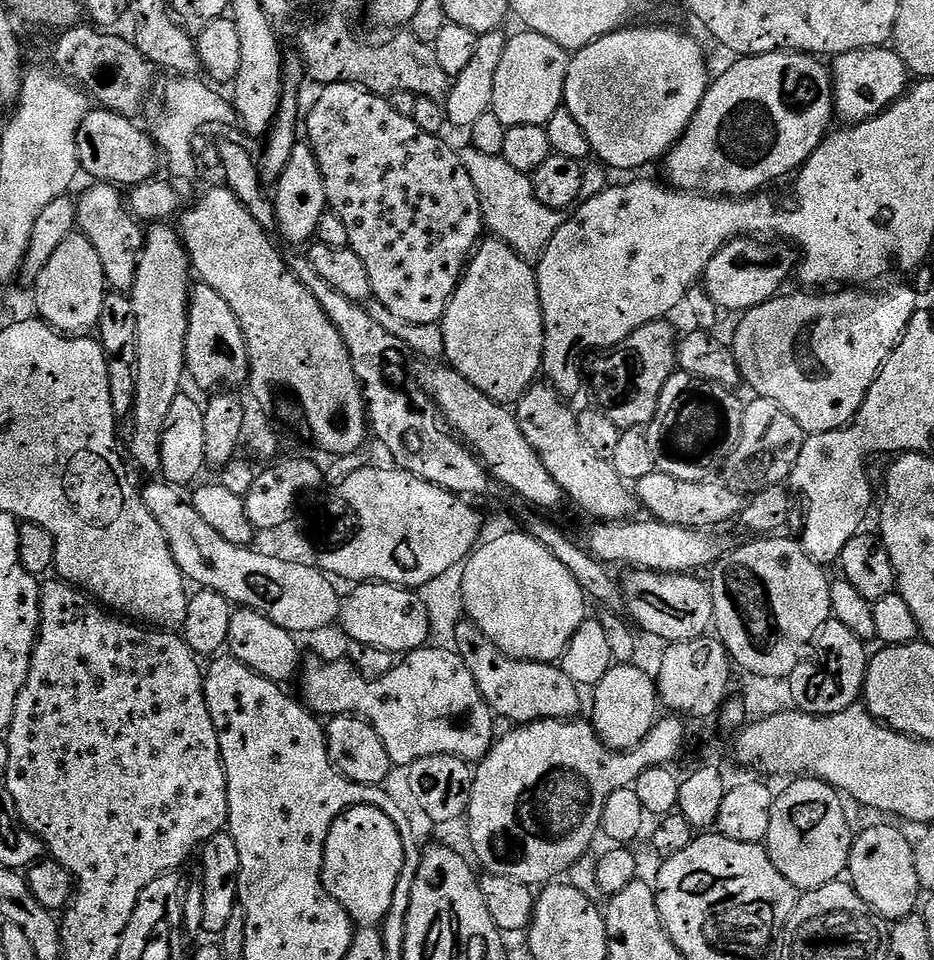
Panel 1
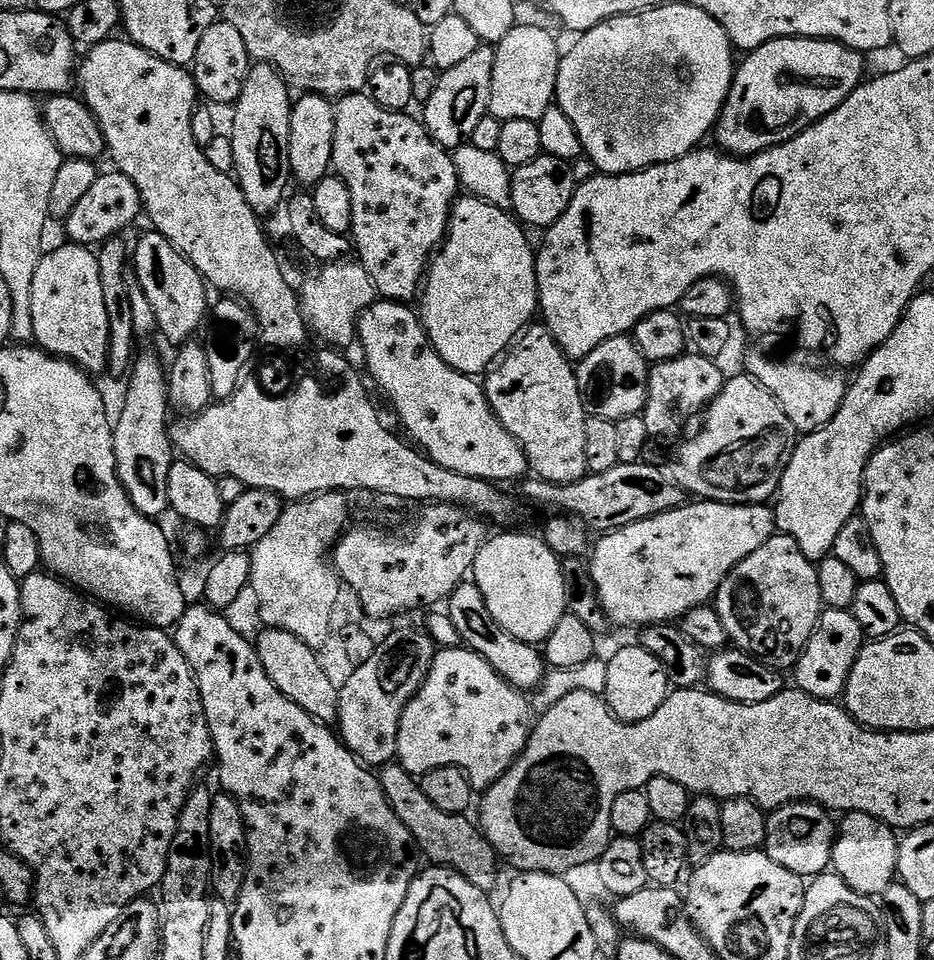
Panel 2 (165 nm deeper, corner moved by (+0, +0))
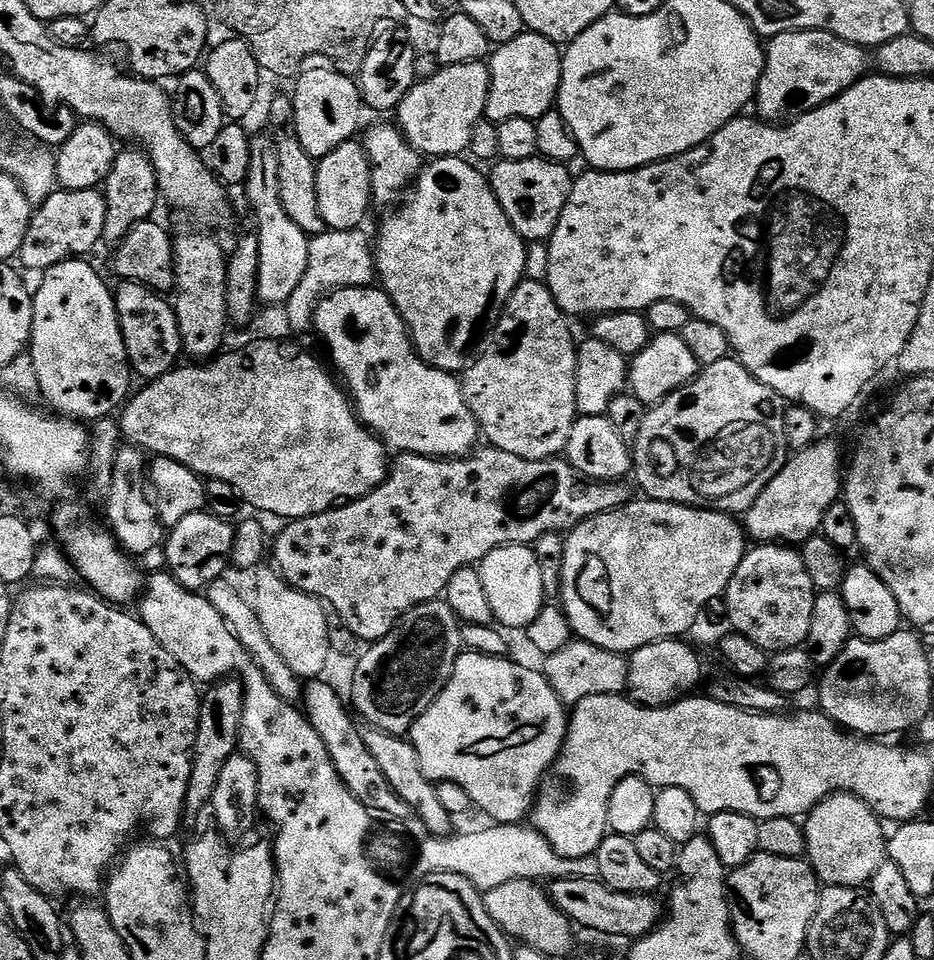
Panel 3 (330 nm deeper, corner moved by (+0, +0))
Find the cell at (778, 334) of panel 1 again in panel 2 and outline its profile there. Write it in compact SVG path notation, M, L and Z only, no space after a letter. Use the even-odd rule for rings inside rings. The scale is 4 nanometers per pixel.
M752 356L748 360L746 372L780 403L782 410L786 410L786 418L790 418L800 434L816 432L826 426L826 422L838 414L844 401L846 380L840 376L831 376L828 372L819 372L816 368L807 368L804 364L783 364L780 360Z

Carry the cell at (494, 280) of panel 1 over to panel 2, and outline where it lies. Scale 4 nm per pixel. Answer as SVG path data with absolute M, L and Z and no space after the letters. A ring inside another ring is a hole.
M471 194L461 195L452 208L447 237L440 251L432 257L419 304L418 315L436 353L462 375L483 377L538 316L540 295L536 285L536 252L530 246L525 225L511 211Z

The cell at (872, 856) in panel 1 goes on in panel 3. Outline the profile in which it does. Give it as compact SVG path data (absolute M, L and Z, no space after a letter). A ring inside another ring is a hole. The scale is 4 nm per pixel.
M837 792L826 797L817 808L807 813L802 827L806 838L806 859L821 885L863 889L871 881L872 875L886 863L885 825L865 800L859 800L849 792Z

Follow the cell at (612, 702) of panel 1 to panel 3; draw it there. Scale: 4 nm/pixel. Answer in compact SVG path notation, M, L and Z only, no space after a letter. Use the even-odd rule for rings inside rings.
M680 638L659 640L650 646L642 646L627 657L628 687L631 699L646 708L663 708L677 700L695 693L700 684L700 675L704 668L700 665L700 656Z

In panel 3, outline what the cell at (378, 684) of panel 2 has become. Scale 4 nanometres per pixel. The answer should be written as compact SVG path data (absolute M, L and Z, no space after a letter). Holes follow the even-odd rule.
M443 598L410 609L390 634L375 641L365 651L364 656L355 661L357 676L350 684L352 685L350 704L359 719L365 725L382 730L391 736L407 737L412 731L416 717L436 701L438 694L442 694L446 682L450 682L450 674L454 674L454 666L465 647L461 629L462 621L456 617L448 601Z

